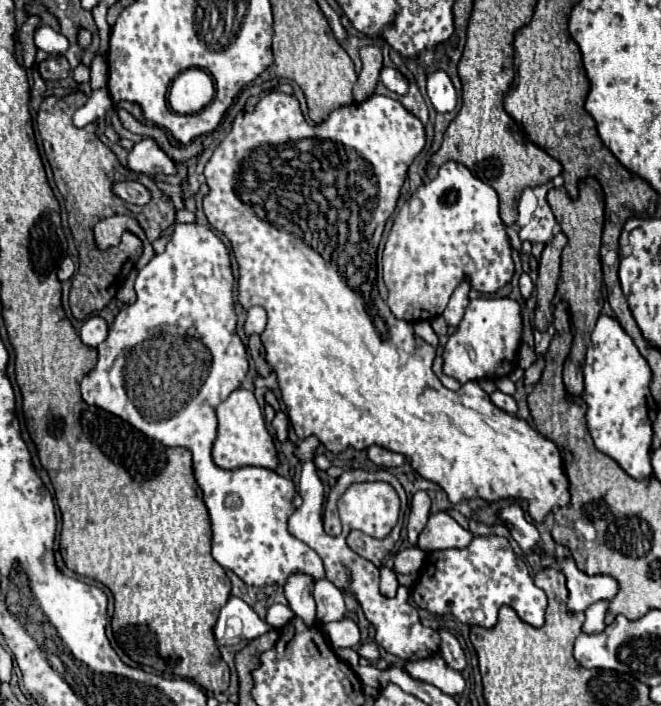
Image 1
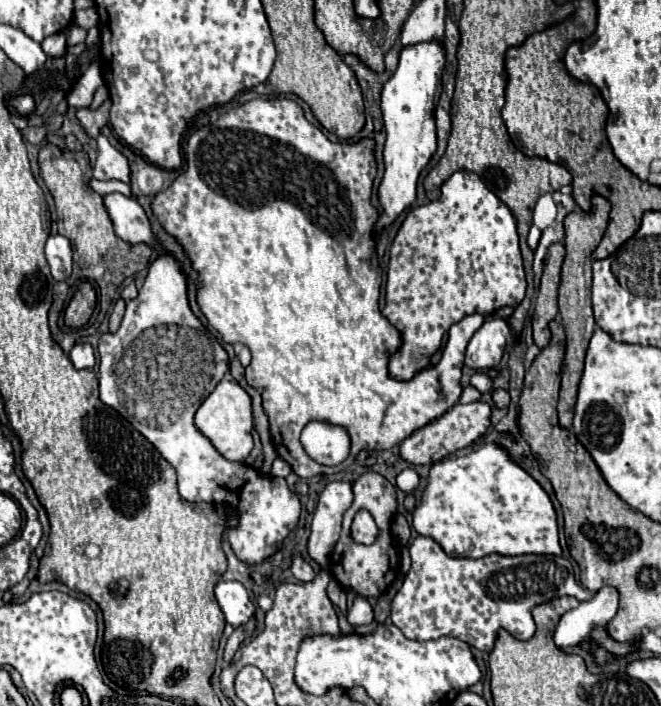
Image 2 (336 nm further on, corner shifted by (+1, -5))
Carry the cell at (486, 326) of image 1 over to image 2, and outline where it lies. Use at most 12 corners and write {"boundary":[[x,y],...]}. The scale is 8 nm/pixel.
{"boundary":[[486,319],[466,347],[466,367],[488,371],[504,355],[510,325]]}

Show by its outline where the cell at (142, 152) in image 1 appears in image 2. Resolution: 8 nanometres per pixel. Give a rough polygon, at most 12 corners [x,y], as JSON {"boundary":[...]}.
{"boundary":[[98,135],[94,179],[128,179],[128,159]]}

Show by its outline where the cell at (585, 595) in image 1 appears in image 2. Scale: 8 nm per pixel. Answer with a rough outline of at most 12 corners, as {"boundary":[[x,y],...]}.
{"boundary":[[498,443],[432,463],[418,535],[450,557],[562,553]]}

